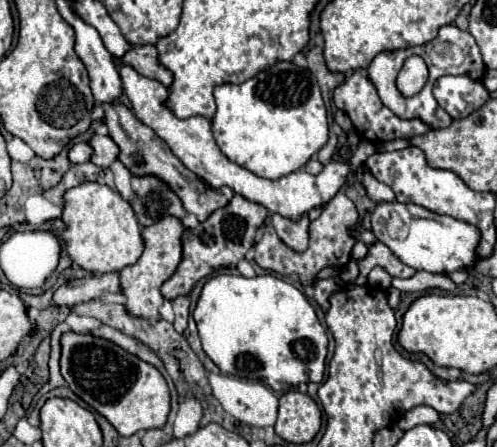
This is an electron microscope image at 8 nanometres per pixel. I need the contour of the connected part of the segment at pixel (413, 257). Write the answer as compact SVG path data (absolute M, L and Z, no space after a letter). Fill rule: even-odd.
M379 203L371 213L371 231L395 253L395 257L417 271L423 269L429 273L453 273L463 267L473 269L475 265L479 229L465 221L431 213L429 209L415 203Z

